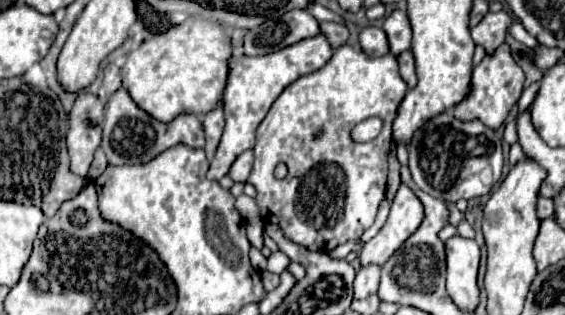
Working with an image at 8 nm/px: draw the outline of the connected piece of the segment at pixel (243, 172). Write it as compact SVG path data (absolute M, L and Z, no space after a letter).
M249 149L249 151L241 153L241 155L235 159L235 163L233 163L231 169L229 169L229 177L231 177L233 181L237 181L237 183L245 183L247 177L249 177L249 173L251 173L251 169L253 169L253 151Z

